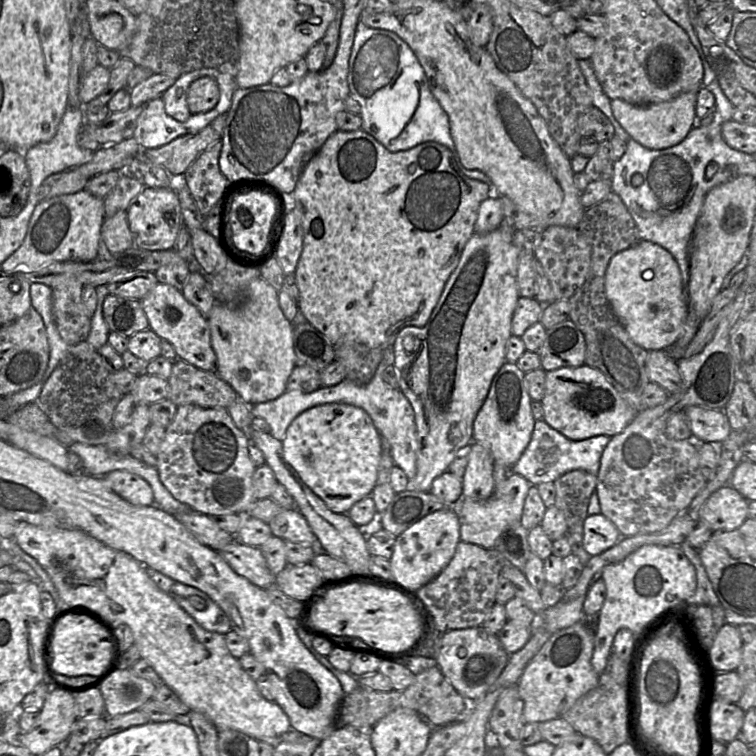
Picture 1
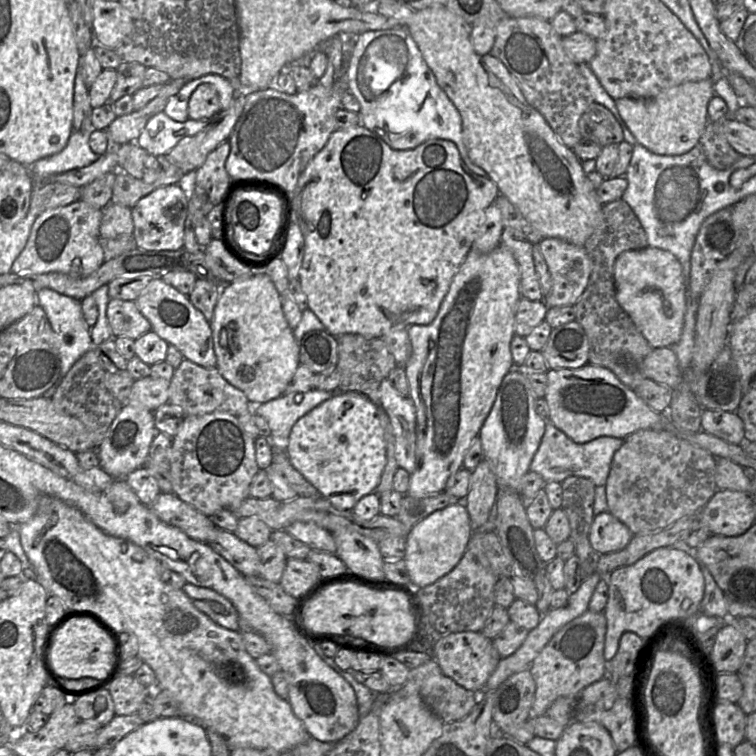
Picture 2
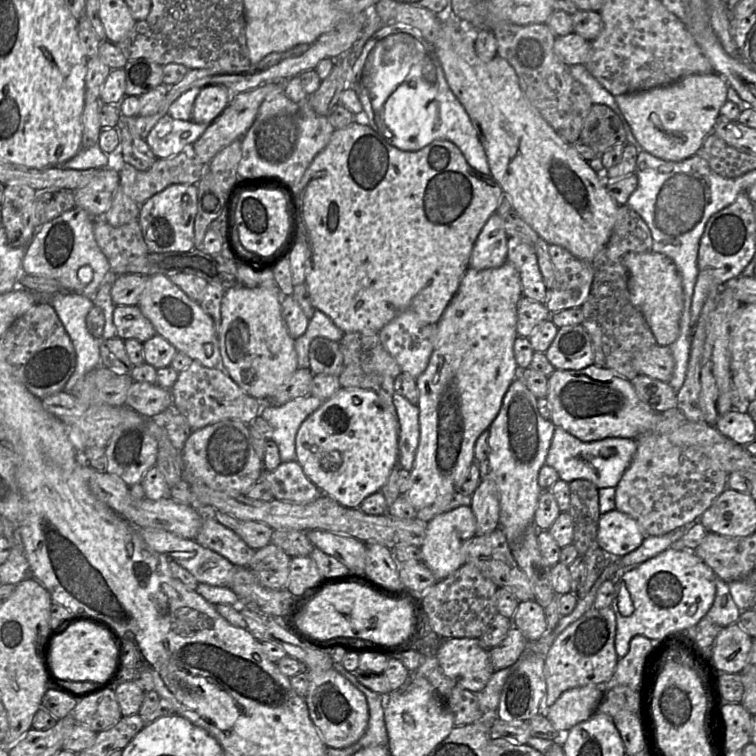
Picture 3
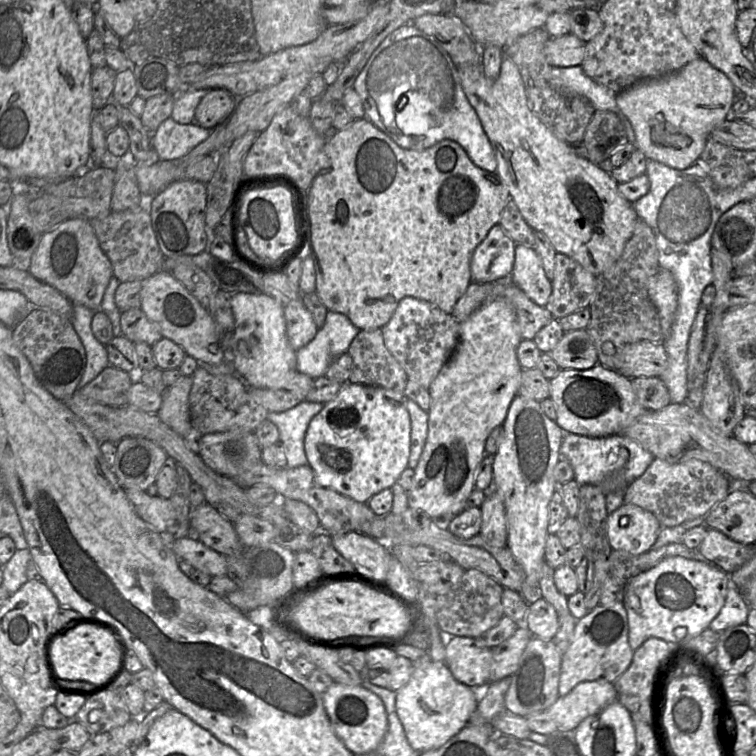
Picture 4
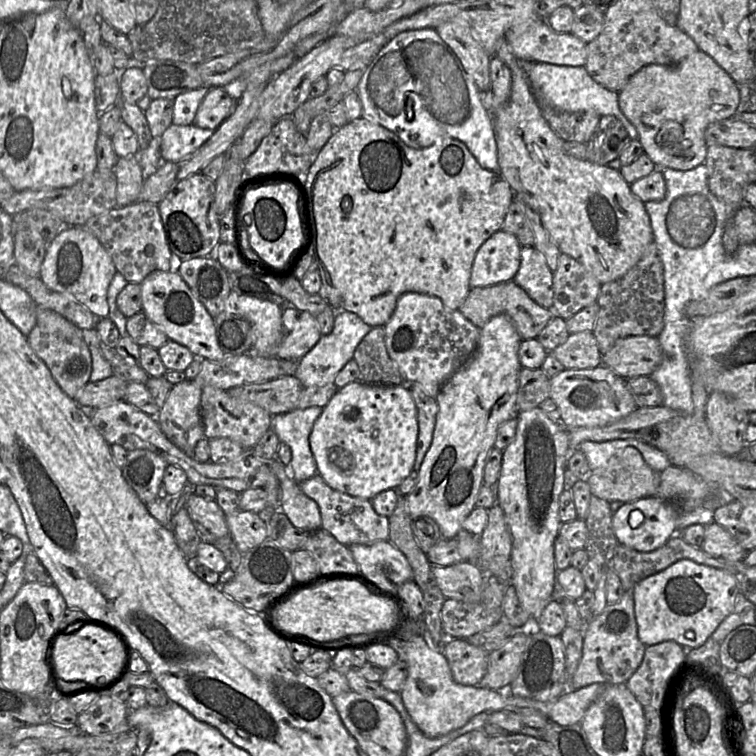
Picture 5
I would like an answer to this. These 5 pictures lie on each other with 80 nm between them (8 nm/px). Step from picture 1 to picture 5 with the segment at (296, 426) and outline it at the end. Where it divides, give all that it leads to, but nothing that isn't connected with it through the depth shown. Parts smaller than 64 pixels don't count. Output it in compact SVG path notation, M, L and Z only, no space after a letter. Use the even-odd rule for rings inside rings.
M355 381L338 389L323 408L309 437L318 474L334 490L368 500L385 490L398 489L414 470L419 432L417 415L418 408L406 384L376 385Z

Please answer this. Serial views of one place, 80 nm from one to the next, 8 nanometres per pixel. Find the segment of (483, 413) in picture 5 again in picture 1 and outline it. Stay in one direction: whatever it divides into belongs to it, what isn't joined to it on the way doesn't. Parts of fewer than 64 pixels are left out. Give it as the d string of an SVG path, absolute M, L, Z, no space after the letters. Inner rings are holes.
M497 229L486 234L474 233L465 245L461 254L459 263L456 269L452 272L447 280L444 290L439 298L438 303L433 309L428 322L422 327L407 326L403 328L397 335L390 350L392 355L392 365L396 367L399 372L399 389L409 400L414 414L417 431L417 473L416 476L410 480L409 489L429 492L430 487L438 476L447 471L449 465L455 459L457 452L473 442L473 423L475 417L482 407L492 380L497 374L501 366L507 362L506 360L506 344L511 334L511 321L517 301L520 298L517 285L517 267L518 267L518 251L516 246L509 240L501 230Z

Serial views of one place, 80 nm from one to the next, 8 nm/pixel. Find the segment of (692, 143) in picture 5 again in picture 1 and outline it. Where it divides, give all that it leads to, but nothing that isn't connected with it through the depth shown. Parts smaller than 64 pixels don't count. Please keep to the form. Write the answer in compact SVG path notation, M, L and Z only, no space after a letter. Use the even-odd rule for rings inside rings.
M697 91L685 92L670 101L648 105L633 105L621 99L613 99L611 110L631 139L648 149L661 150L679 144L696 125L696 99Z

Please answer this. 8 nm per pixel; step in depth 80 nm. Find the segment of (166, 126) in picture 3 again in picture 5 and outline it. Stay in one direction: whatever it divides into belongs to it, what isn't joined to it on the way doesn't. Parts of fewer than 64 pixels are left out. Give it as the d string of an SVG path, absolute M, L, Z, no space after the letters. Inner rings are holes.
M172 124L160 138L163 162L178 162L201 147L212 135L213 129L200 128L195 124Z

